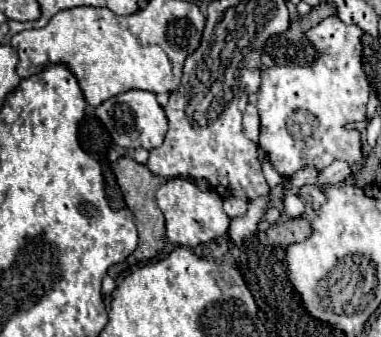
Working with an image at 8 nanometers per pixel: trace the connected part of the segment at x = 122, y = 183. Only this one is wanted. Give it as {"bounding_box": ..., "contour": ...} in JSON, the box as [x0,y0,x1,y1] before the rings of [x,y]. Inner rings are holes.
{"bounding_box":[111,155,165,261],"contour":[[[127,155],[119,157],[111,166],[117,183],[121,187],[121,193],[125,197],[125,203],[135,215],[135,225],[137,225],[137,231],[139,231],[139,245],[133,251],[133,257],[137,261],[149,261],[165,245],[165,219],[163,219],[161,209],[155,203],[155,191],[165,183],[165,179],[153,175],[145,165],[137,163],[133,157],[127,157]]]}

